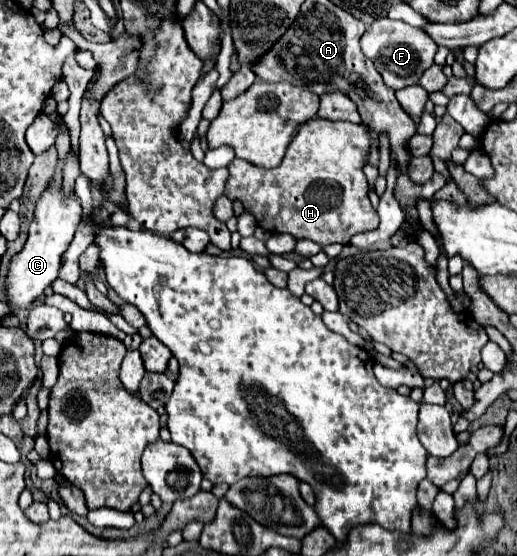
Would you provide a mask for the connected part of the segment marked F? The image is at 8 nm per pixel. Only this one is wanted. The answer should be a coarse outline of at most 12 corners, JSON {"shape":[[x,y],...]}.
{"shape":[[376,19],[360,39],[392,89],[416,85],[438,45],[422,29]]}

